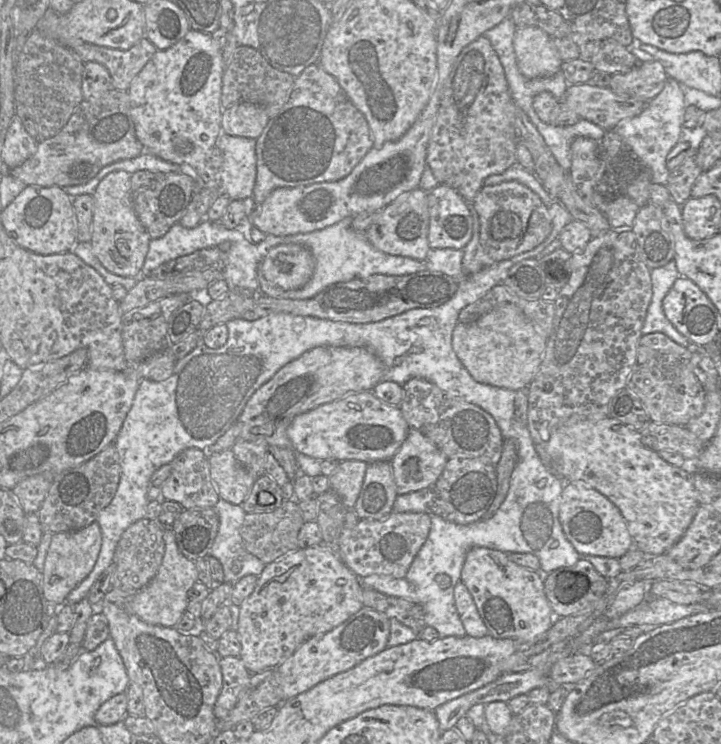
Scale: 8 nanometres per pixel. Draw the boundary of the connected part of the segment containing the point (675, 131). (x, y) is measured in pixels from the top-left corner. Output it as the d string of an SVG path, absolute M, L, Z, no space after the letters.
M668 77L663 90L657 97L648 102L639 115L623 119L615 126L615 132L622 138L623 142L650 169L652 184L667 184L670 171L666 166L666 157L681 139L686 107L684 87Z

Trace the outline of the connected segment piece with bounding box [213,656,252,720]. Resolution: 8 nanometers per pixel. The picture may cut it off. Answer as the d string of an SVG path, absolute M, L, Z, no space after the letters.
M221 657L220 666L223 685L213 709L217 720L228 717L236 706L240 693L249 684L252 674L239 657Z

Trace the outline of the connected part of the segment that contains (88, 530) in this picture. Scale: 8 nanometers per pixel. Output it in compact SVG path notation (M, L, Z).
M96 521L78 530L53 534L41 570L43 594L48 602L65 604L71 590L92 571L101 549L101 543L101 530Z

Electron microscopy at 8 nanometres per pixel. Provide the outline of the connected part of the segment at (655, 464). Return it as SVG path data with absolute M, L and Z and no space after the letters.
M573 415L559 427L559 448L558 477L565 482L584 482L607 497L625 519L634 546L646 556L666 554L690 526L700 506L692 479L692 472L697 470L685 470L664 461L658 452L643 445L639 431L609 416L587 418Z

